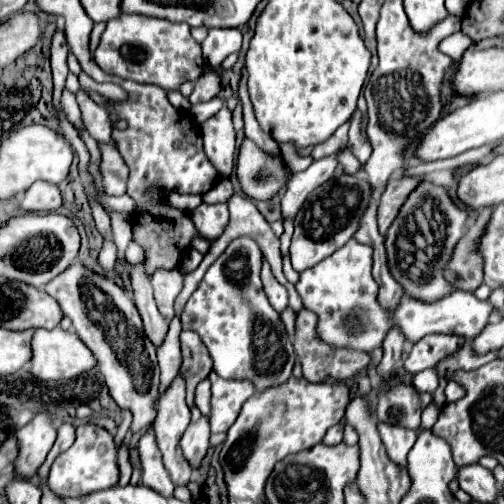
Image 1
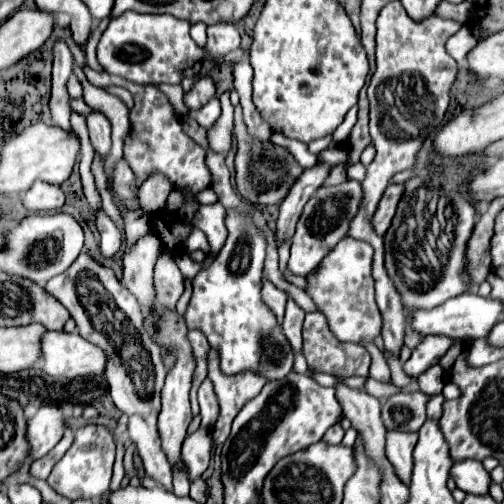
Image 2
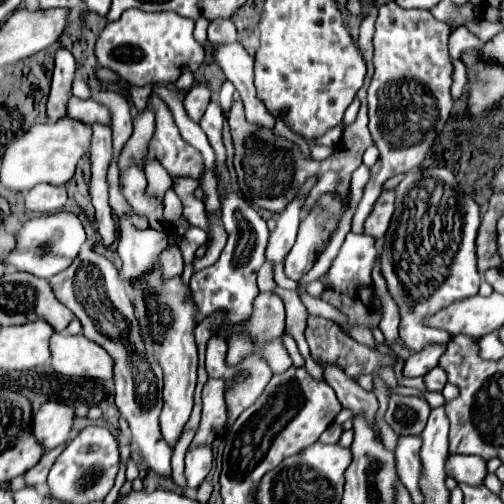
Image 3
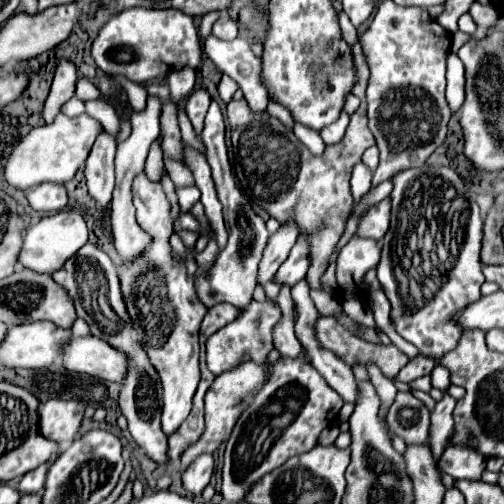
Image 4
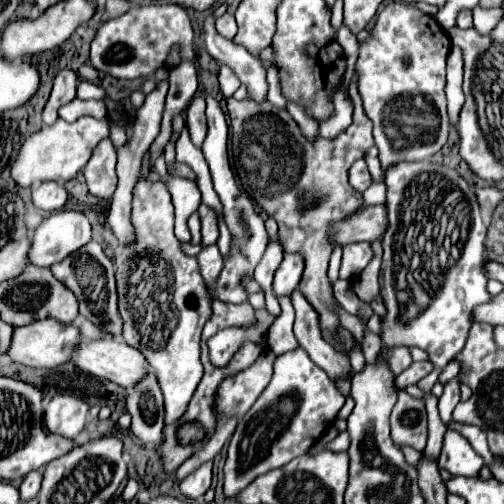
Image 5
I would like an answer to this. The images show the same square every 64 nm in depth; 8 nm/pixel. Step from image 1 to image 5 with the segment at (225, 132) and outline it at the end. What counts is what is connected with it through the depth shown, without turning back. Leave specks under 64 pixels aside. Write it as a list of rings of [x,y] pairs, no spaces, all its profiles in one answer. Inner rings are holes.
[[[220,66],[220,74],[218,74],[218,78],[220,78],[220,88],[222,88],[222,94],[228,98],[228,96],[232,96],[238,88],[240,88],[240,80],[238,80],[238,76],[234,74],[234,70],[230,68],[230,66]]]

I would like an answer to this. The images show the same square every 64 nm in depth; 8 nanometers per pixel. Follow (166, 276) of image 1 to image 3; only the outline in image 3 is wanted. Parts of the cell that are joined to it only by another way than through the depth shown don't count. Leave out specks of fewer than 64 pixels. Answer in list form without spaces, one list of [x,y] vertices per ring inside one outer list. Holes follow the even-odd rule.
[[[166,248],[162,252],[160,260],[162,260],[162,272],[166,276],[182,274],[182,254],[180,254],[180,248]]]

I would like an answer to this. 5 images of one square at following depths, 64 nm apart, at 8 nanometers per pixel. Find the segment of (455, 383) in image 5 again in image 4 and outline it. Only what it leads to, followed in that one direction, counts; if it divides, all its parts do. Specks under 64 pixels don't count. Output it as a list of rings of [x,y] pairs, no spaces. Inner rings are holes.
[[[444,392],[444,398],[436,404],[436,410],[430,418],[430,440],[432,440],[432,454],[440,458],[440,452],[446,448],[450,432],[454,428],[452,412],[456,406],[456,398],[452,398],[448,392]]]

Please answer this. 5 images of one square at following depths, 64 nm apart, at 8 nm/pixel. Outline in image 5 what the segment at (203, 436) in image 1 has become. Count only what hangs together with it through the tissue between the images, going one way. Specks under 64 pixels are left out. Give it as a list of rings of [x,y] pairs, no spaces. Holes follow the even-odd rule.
[[[206,462],[180,482],[180,492],[188,500],[202,500],[210,484],[212,484],[212,462]]]

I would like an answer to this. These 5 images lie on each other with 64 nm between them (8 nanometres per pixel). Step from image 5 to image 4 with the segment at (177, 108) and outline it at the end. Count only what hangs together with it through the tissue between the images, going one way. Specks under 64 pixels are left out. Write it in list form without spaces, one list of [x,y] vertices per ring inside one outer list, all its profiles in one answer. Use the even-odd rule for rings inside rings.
[[[186,66],[186,68],[170,72],[166,82],[170,88],[170,102],[180,104],[182,100],[186,100],[192,94],[194,84],[196,84],[196,72],[194,72],[194,68]],[[156,138],[154,144],[150,146],[150,154],[146,158],[146,176],[154,182],[160,182],[160,176],[164,172],[164,164],[162,164],[162,138]]]

